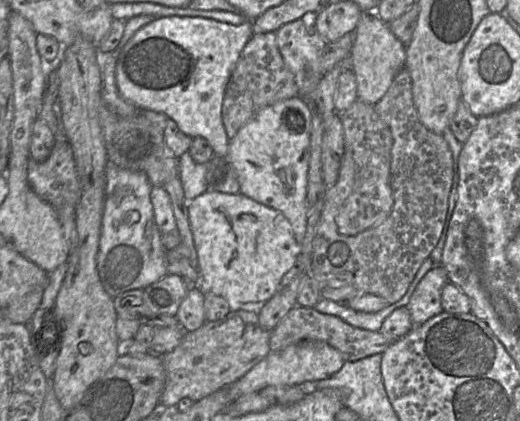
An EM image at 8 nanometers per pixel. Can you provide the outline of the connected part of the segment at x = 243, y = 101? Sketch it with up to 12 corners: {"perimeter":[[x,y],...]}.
{"perimeter":[[276,32],[253,34],[224,96],[232,139],[298,87]]}

